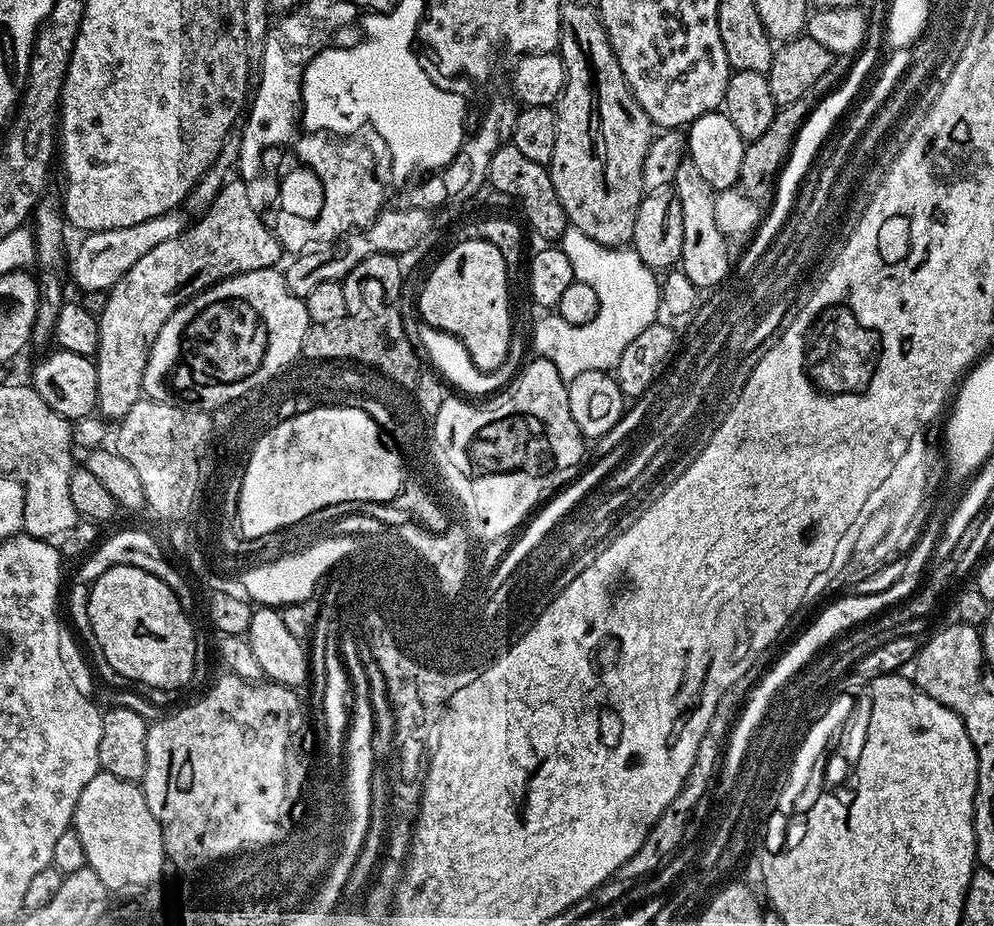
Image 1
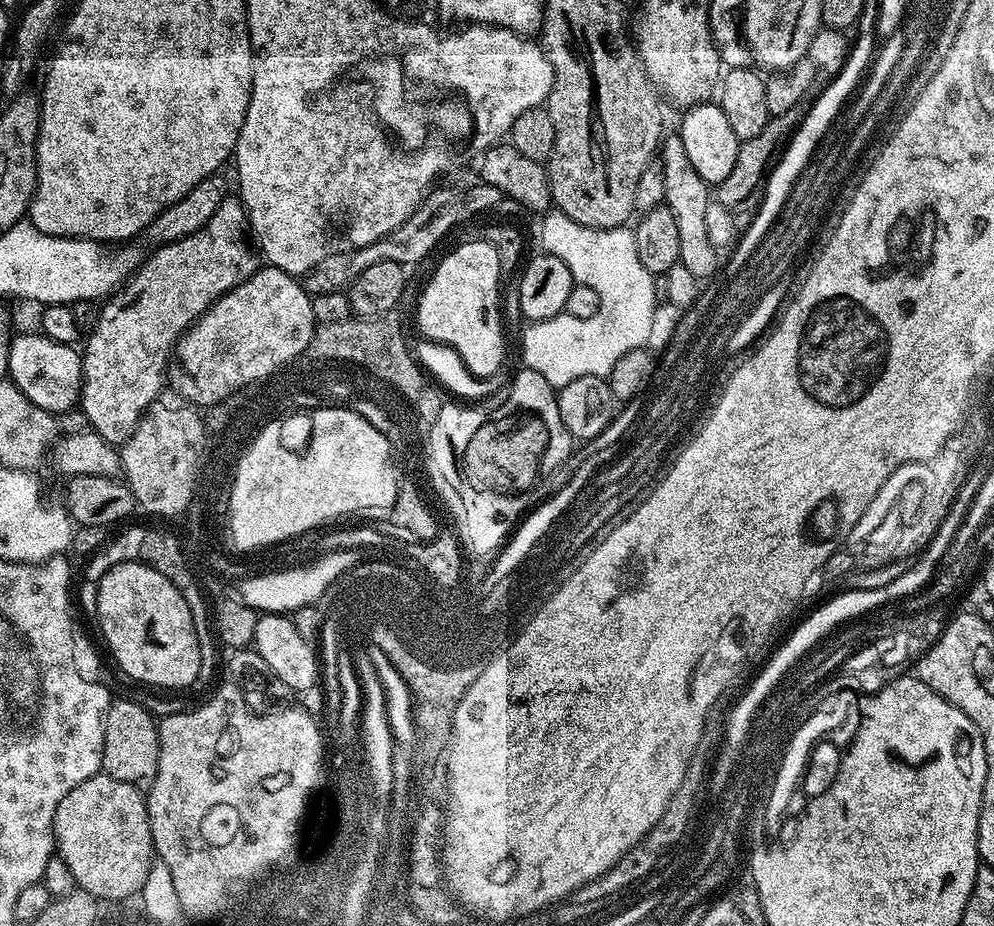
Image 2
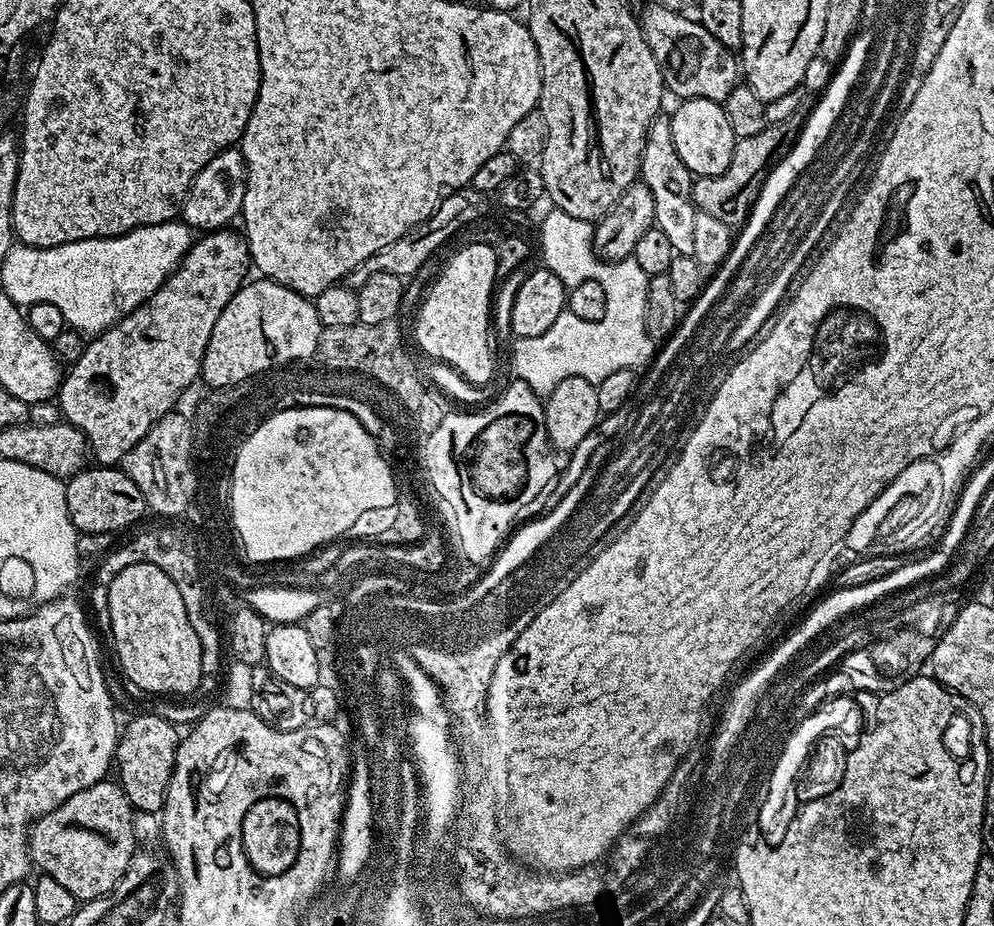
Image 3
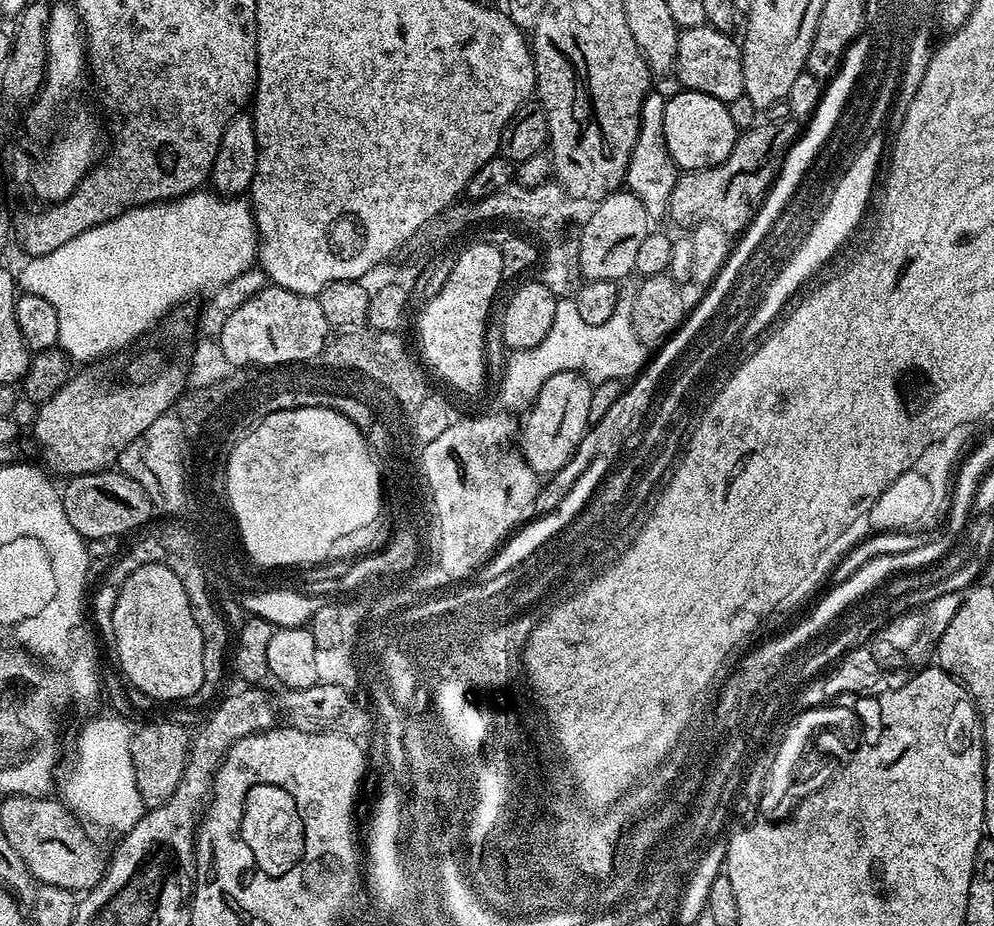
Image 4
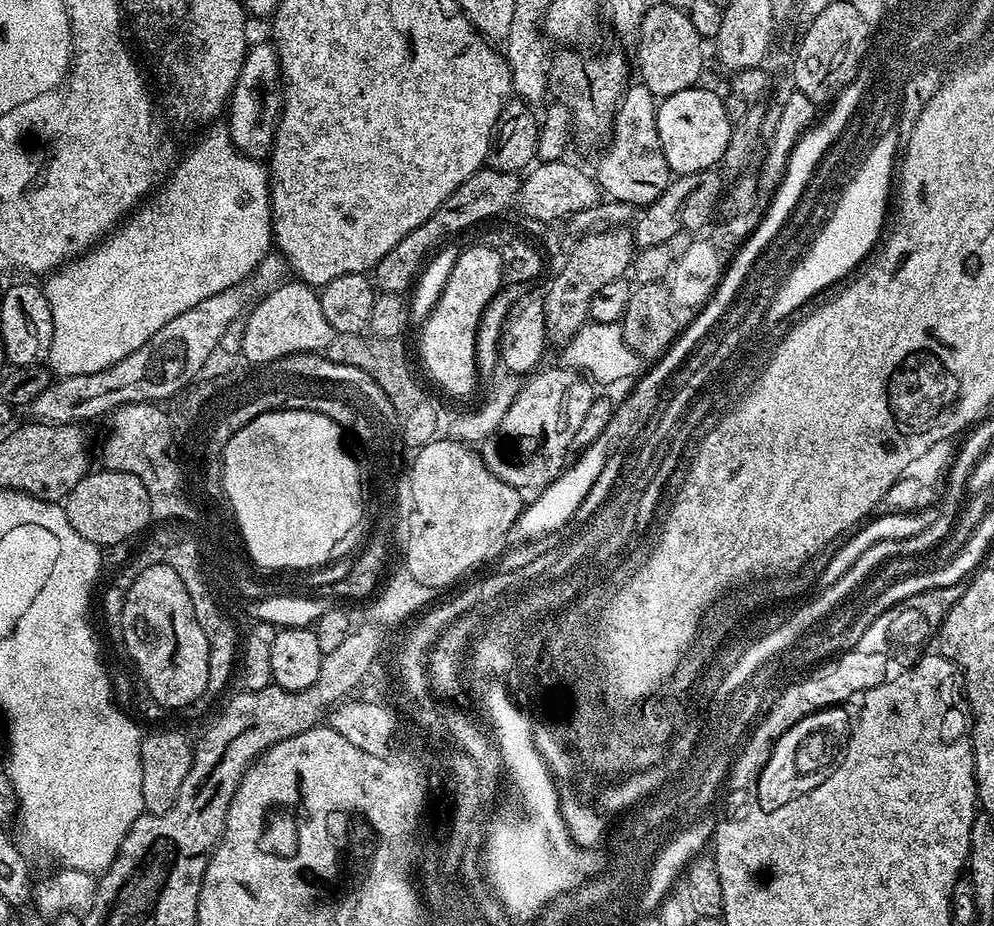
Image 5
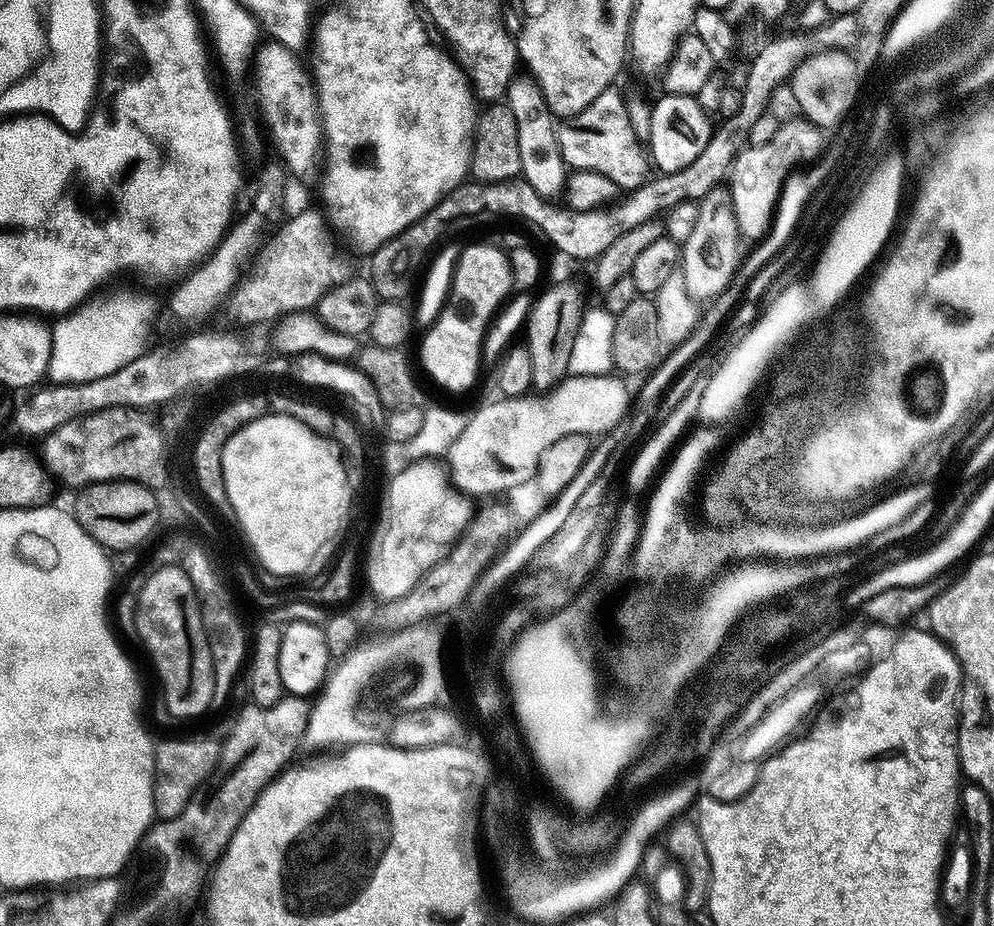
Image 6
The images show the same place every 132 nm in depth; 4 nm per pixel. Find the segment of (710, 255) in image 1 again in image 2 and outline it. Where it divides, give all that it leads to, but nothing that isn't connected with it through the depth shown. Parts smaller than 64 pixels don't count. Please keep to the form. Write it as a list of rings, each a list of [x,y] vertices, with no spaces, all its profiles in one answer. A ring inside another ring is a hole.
[[[669,131],[663,137],[658,149],[658,159],[666,182],[664,204],[670,214],[674,214],[674,222],[678,225],[679,264],[686,266],[691,274],[699,278],[715,277],[718,271],[718,250],[706,235],[706,206],[710,203],[710,185],[702,178],[702,174],[698,174],[698,170],[694,170],[690,158],[686,158],[686,146],[682,146],[679,131]]]

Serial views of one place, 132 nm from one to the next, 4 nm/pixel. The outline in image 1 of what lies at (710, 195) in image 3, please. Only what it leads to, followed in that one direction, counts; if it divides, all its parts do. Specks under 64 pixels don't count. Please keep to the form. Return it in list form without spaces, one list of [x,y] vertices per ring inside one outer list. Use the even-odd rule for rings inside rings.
[[[832,63],[830,70],[826,70],[826,74],[822,74],[822,78],[818,78],[818,82],[814,82],[814,86],[810,86],[810,90],[806,90],[806,94],[802,94],[802,98],[797,98],[794,102],[783,105],[777,111],[774,122],[770,122],[770,126],[766,129],[766,134],[762,134],[758,138],[745,143],[738,187],[751,200],[764,202],[773,195],[777,176],[783,169],[784,163],[787,162],[787,158],[791,153],[792,143],[795,142],[799,128],[802,127],[804,120],[807,119],[808,113],[824,96],[828,96],[835,91],[837,85],[844,79],[846,68],[845,65],[842,66],[840,64],[843,63]]]

